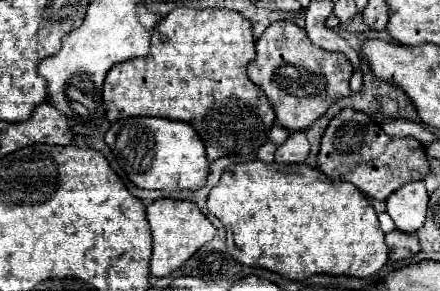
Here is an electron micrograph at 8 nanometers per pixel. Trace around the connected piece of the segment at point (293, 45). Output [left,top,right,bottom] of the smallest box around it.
[247,21,354,131]

